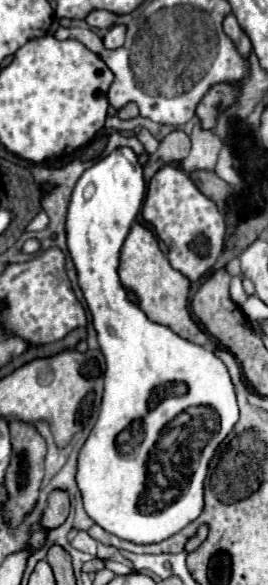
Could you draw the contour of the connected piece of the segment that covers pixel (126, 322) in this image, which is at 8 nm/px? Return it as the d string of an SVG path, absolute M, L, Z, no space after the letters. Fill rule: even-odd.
M117 148L109 156L97 160L83 172L73 190L67 214L67 248L77 268L79 286L93 316L97 340L107 362L105 392L99 408L99 418L79 452L75 480L83 496L87 514L101 528L135 544L153 544L177 534L201 514L203 482L209 460L217 444L223 442L223 438L239 420L239 408L229 372L225 364L213 354L213 348L193 344L177 336L171 328L149 320L145 312L129 298L129 292L119 280L117 268L121 246L141 210L143 198L143 168L131 148ZM177 416L187 416L187 424L183 426L193 426L195 422L199 422L199 434L191 434L193 438L177 438L179 448L173 448L173 462L151 460L151 456L157 454L153 452L153 448L161 436L161 430Z

